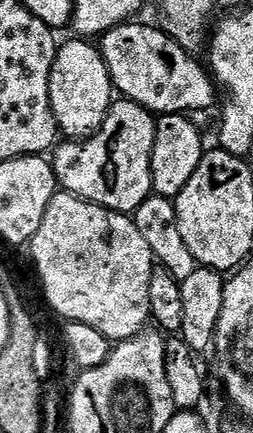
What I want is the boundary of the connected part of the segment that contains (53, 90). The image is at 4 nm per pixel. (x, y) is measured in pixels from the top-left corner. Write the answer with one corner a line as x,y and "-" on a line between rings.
71,38
59,45
50,74
50,106
57,129
68,138
87,138
99,130
114,103
114,87
103,54
95,43

